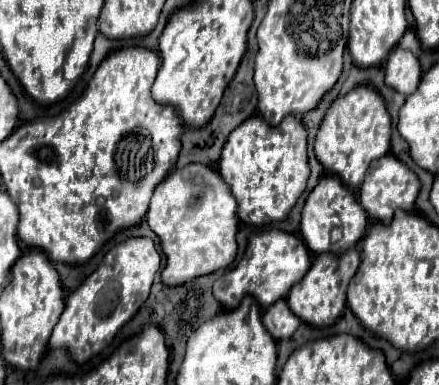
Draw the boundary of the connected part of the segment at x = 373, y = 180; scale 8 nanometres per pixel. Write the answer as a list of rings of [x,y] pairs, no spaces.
[[[384,155],[376,159],[376,163],[372,163],[372,167],[368,169],[368,175],[364,177],[364,183],[360,187],[360,203],[370,217],[390,225],[396,209],[402,209],[406,213],[414,209],[418,193],[420,193],[418,175],[412,169],[408,169],[402,161],[398,161],[394,155]]]

